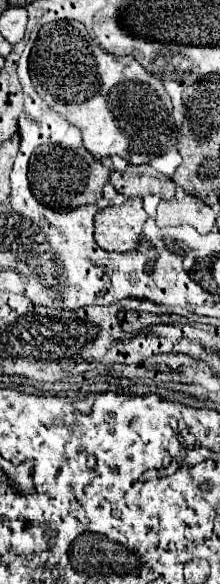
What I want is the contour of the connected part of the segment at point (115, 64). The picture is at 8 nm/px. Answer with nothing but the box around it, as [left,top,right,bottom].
[30,20,178,164]

